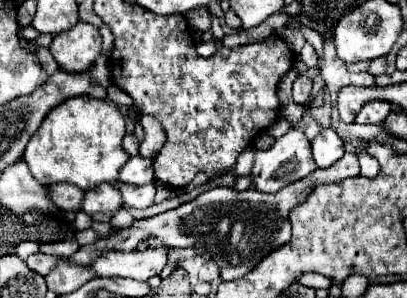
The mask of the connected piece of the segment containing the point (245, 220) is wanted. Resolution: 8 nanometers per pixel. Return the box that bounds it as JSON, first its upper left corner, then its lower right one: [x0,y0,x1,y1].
[71,153,359,281]

